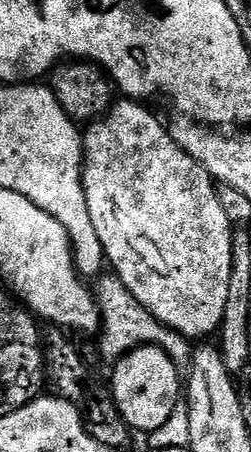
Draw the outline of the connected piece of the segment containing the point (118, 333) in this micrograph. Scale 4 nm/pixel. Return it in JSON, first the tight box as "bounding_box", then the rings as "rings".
{"bounding_box":[93,272,193,368],"rings":[[[107,272],[98,279],[93,293],[95,301],[99,303],[99,321],[101,323],[101,337],[99,342],[99,354],[108,364],[119,362],[129,352],[138,349],[139,346],[156,346],[164,350],[175,361],[176,366],[183,368],[191,361],[193,346],[182,334],[170,330],[165,324],[161,324],[149,311],[125,288],[125,284],[114,273]]]}

